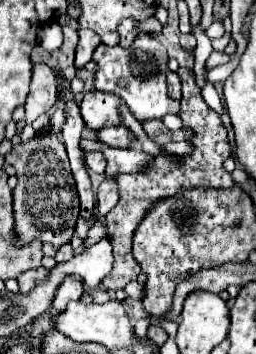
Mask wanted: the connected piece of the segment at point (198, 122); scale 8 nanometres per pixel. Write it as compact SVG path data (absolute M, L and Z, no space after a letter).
M179 68L177 70L181 84L183 84L183 98L181 98L181 110L179 118L183 120L185 128L191 128L195 132L195 140L189 140L193 144L193 152L189 156L179 156L179 162L169 156L157 156L153 164L145 172L135 172L135 174L121 174L117 178L119 186L119 202L117 206L105 216L107 220L107 236L113 244L113 270L103 278L103 286L111 292L125 288L129 282L137 280L141 268L137 260L133 258L131 252L131 240L135 234L135 228L141 224L145 214L163 198L175 196L181 188L229 188L236 185L231 178L231 173L223 168L223 163L227 158L231 158L231 146L227 138L227 128L221 122L221 116L213 111L203 100L201 88L195 84L195 74L189 68Z

